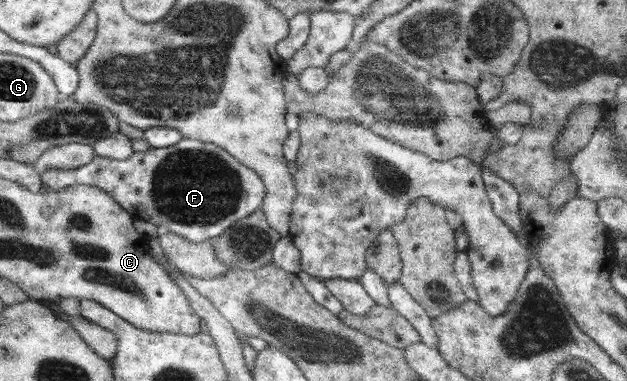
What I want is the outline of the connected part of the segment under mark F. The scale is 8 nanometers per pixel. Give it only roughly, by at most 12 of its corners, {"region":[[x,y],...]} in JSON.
{"region":[[187,138],[45,169],[196,243],[261,209],[259,175]]}

